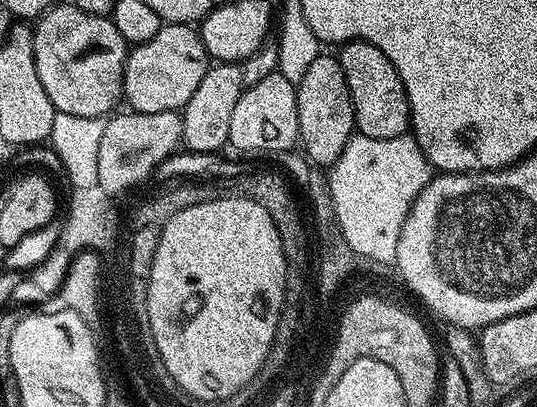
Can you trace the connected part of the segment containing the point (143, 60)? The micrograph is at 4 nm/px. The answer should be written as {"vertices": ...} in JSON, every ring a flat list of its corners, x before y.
{"vertices":[[164,23,157,37,149,37,149,41,134,44,127,52,127,64,123,70,122,98,127,99,127,107,141,113,161,113,162,111,179,111,193,97,197,85,201,85,201,77,205,77,209,66,209,56,203,38,194,26,185,23]]}

